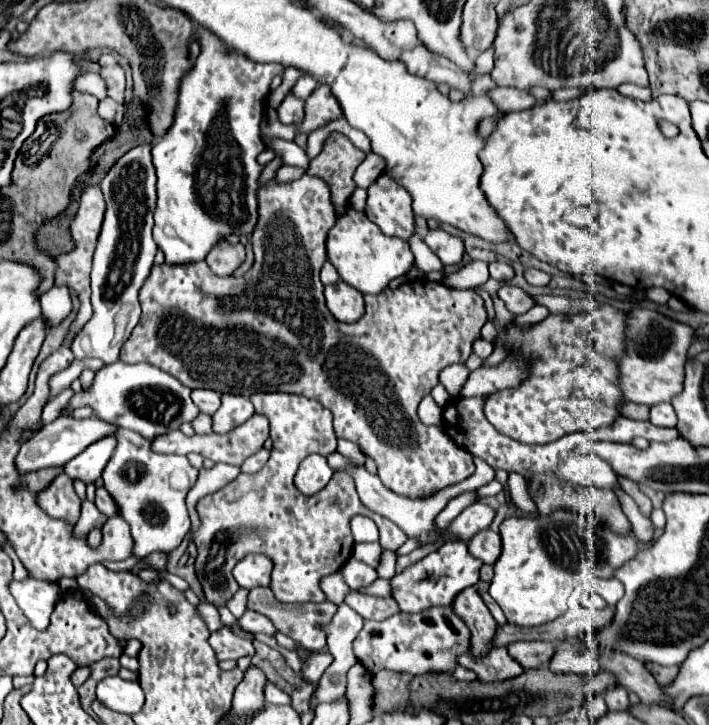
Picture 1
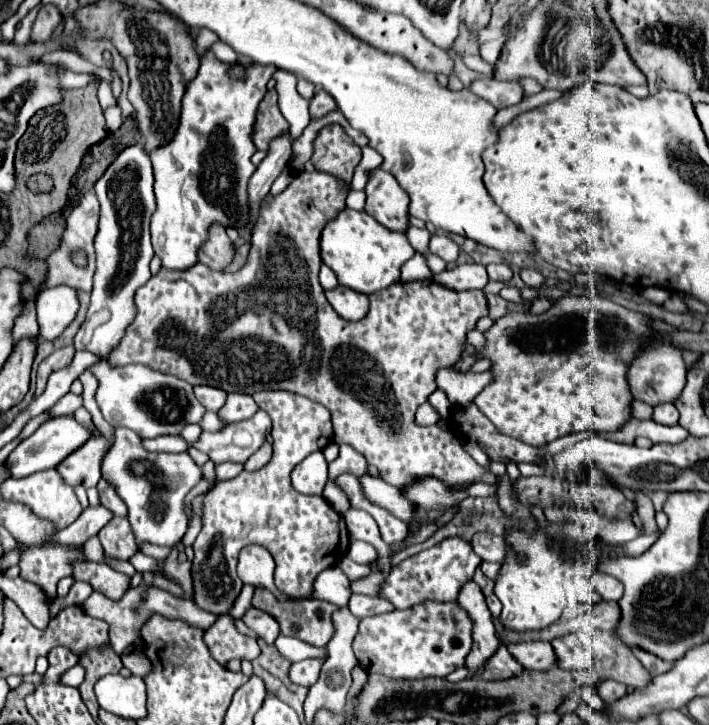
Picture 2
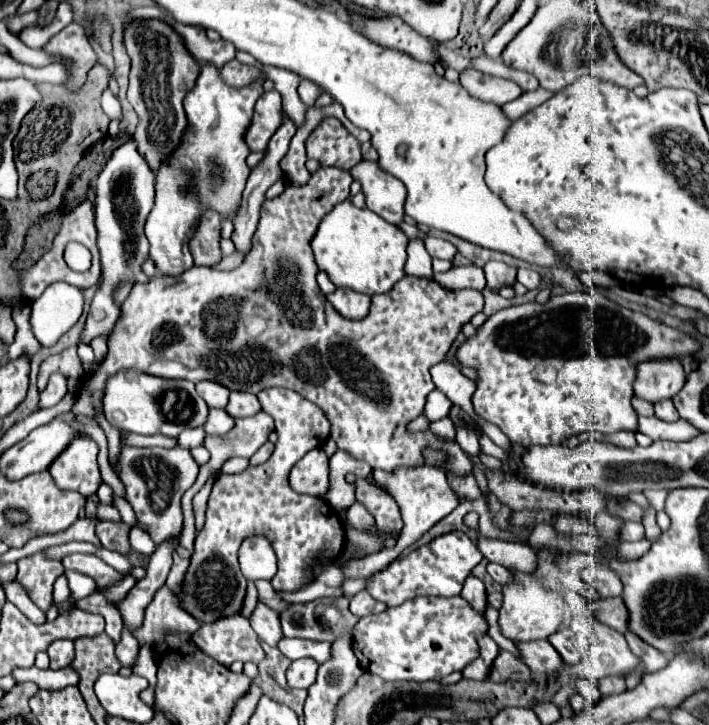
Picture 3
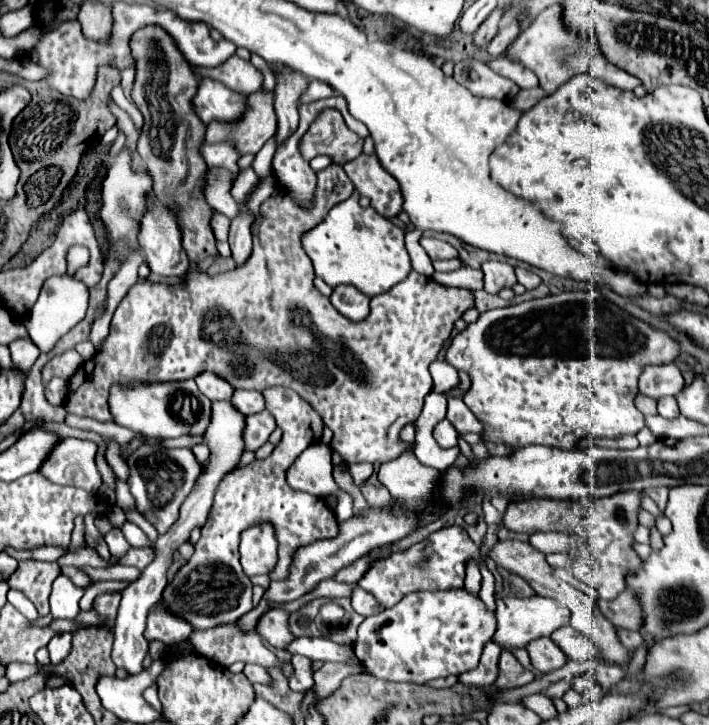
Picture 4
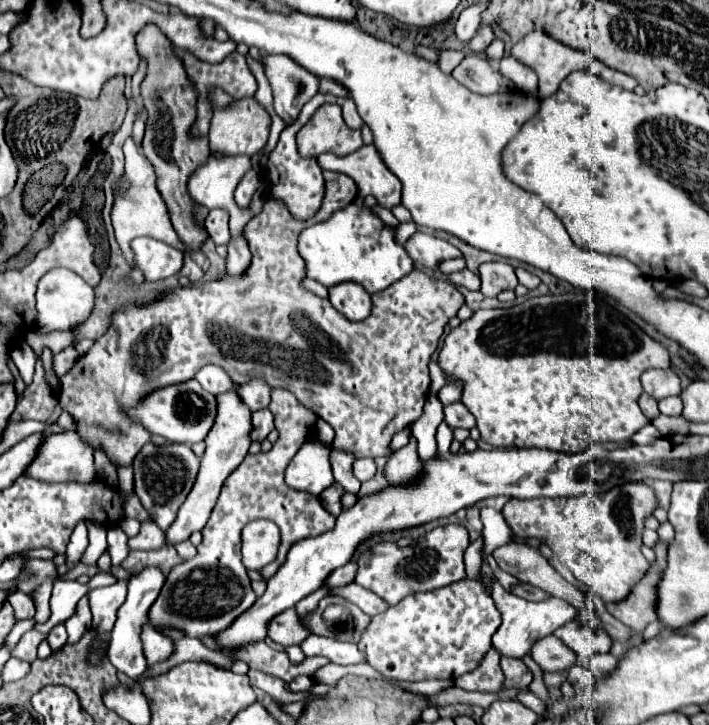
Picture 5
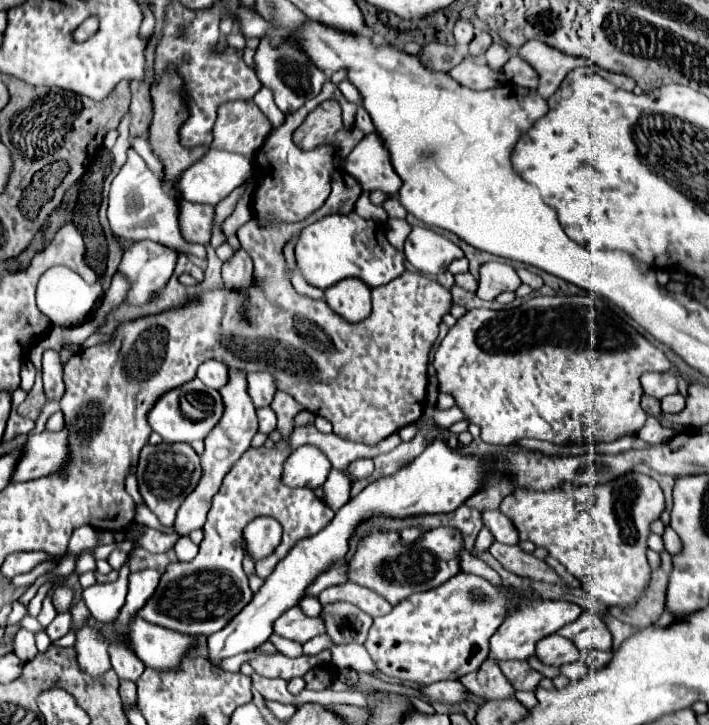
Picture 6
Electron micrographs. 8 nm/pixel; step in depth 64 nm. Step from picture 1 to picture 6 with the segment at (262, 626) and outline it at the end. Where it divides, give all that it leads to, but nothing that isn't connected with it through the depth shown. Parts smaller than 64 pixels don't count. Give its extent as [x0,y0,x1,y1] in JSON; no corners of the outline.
[274,606,326,644]

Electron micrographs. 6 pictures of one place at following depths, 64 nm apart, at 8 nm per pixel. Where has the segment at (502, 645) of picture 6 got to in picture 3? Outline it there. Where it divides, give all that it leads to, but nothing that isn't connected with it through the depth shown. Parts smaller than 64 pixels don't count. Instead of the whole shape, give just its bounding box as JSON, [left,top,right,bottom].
[498,550,566,644]

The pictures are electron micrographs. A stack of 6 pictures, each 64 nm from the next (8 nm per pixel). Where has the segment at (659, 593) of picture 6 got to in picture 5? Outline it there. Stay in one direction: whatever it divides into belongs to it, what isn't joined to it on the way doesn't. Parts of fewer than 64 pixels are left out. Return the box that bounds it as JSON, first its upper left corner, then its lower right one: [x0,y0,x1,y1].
[606,540,668,632]

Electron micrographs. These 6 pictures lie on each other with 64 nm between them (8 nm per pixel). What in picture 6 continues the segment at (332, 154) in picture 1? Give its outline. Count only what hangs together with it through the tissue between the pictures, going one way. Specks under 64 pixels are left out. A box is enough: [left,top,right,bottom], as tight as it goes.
[294,100,364,156]

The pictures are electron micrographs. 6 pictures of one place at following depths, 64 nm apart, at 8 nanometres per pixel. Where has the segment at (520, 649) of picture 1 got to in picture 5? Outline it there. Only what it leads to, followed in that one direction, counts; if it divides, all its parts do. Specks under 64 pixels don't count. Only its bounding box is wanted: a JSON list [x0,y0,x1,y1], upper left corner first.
[532,636,576,672]

